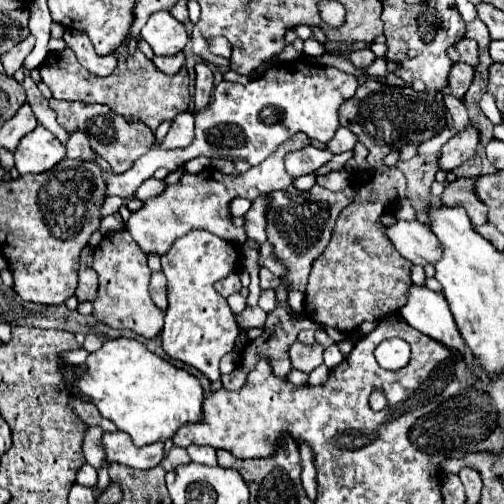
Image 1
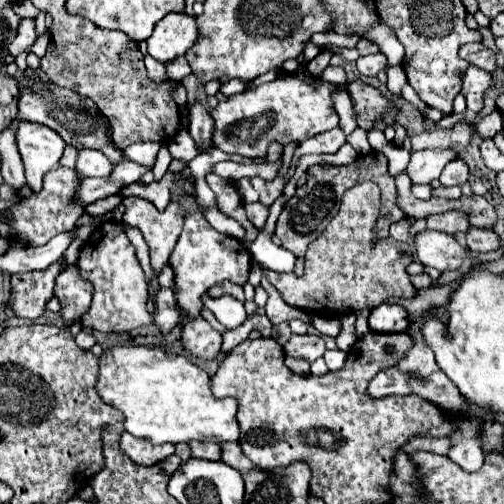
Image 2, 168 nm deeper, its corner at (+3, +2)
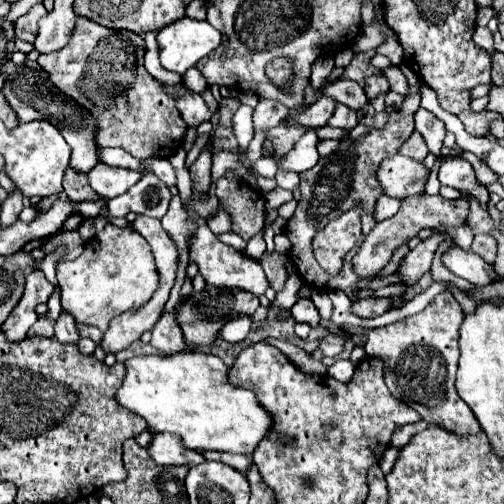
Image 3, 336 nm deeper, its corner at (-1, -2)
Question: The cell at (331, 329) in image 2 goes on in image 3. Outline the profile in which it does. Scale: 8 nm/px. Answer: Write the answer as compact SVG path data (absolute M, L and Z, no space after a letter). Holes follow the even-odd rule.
M297 300L297 304L291 308L291 316L295 318L295 322L307 322L313 328L319 326L319 312L315 308L315 304L311 300Z

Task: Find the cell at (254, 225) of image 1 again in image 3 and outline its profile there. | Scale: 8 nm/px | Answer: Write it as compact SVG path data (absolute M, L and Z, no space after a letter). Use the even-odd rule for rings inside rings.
M275 188L275 190L265 194L265 202L269 208L279 208L281 204L285 204L289 200L293 200L293 194L289 190L283 190L283 188Z

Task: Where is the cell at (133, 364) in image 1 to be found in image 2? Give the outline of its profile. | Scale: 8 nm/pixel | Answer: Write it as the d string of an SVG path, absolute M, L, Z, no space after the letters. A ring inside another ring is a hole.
M115 346L99 356L97 394L109 406L125 414L125 430L151 444L161 442L227 442L239 438L235 400L217 400L209 390L209 376L185 356L167 354L161 348Z

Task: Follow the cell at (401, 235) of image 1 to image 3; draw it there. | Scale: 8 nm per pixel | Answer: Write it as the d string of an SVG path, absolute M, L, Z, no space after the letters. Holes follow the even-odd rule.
M451 246L447 254L443 254L443 264L457 276L469 280L475 286L485 286L495 282L495 270L483 262L475 252L463 252L461 248Z

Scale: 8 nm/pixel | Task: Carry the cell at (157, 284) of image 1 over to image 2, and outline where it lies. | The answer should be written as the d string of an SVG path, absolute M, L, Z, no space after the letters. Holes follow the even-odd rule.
M159 288L157 296L155 296L153 318L155 318L155 322L163 334L167 334L171 328L175 328L179 324L179 312L177 312L173 290Z

